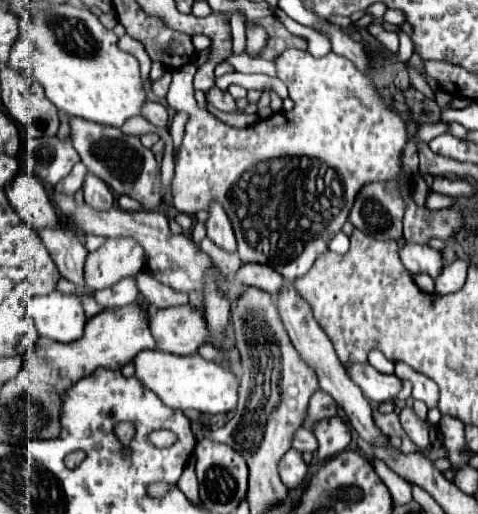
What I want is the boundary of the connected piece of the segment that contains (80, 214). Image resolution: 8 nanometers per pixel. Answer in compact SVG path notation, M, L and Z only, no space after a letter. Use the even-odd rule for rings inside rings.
M53 190L53 204L65 216L71 220L83 234L97 234L103 238L111 236L133 236L137 242L145 248L147 254L147 270L165 286L177 290L177 292L199 292L203 296L205 290L205 274L209 270L215 270L213 260L203 254L197 244L187 234L173 234L169 230L169 220L159 210L139 210L139 212L127 212L121 208L111 210L93 210L85 202L77 202L73 194L63 194Z

